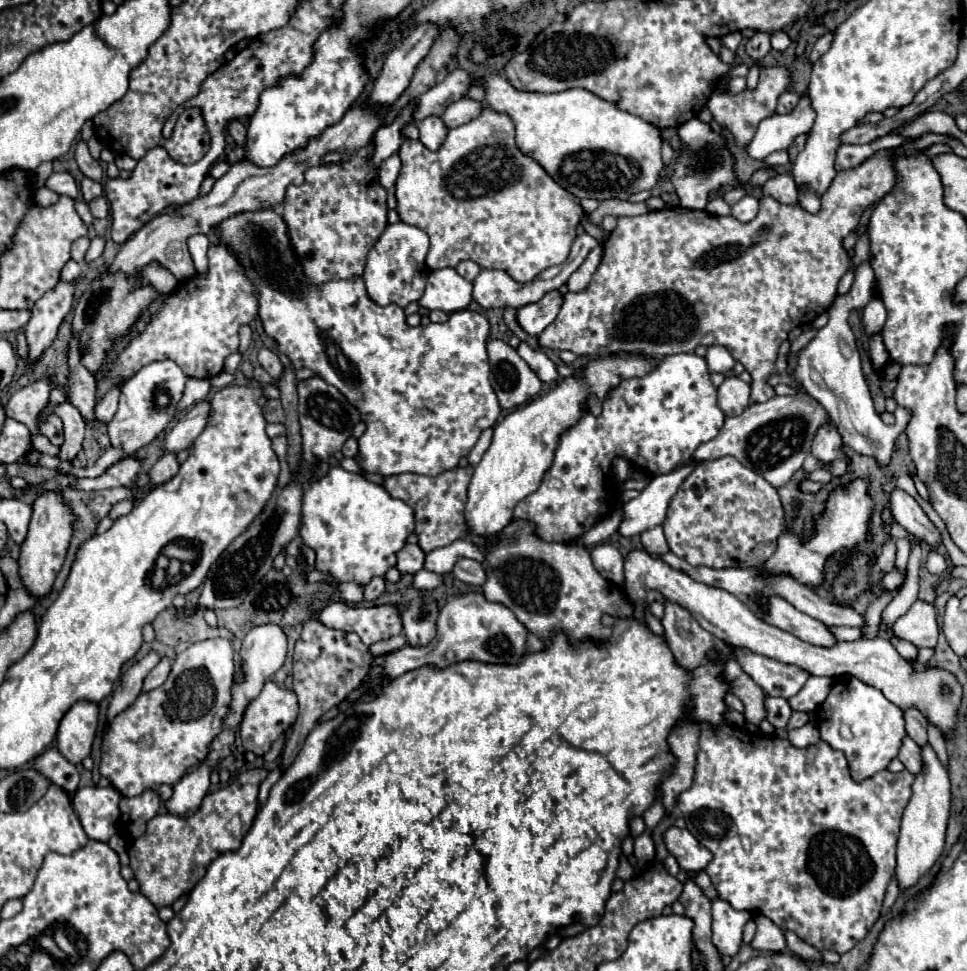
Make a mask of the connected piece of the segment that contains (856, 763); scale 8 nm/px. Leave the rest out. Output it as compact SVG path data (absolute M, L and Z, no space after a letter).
M856 677L838 681L836 687L832 687L830 695L816 711L816 725L822 739L832 749L838 749L846 755L856 781L886 769L888 763L898 755L902 739L906 737L902 709L888 701L882 691L862 683Z

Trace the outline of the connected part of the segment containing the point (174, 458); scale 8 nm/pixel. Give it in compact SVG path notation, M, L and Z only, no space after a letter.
M164 453L158 463L150 469L150 479L152 479L152 487L162 485L164 481L172 479L172 475L176 475L176 471L180 469L178 463L178 455L176 453Z

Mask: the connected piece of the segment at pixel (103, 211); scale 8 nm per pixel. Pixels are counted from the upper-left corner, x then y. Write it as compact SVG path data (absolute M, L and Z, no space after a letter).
M96 197L96 199L92 199L90 203L88 203L88 207L90 207L90 211L92 211L92 215L94 217L108 217L108 203L106 203L106 199L104 197Z

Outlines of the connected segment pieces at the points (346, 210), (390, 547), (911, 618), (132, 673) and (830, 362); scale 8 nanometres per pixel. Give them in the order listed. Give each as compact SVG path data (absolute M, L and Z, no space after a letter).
M370 145L352 157L328 153L322 165L306 171L302 185L286 189L280 215L288 223L288 235L312 283L362 275L368 249L388 225L386 191L378 183L378 169L368 163L370 153Z
M332 465L324 479L308 485L302 515L300 537L316 551L316 569L332 573L338 581L356 581L360 585L366 585L372 577L384 577L396 565L396 553L414 531L410 505L390 497L364 475L350 473L340 465Z
M916 601L906 615L902 615L894 625L894 633L900 639L906 639L920 647L936 647L938 641L938 613L936 607L928 601Z
M148 653L144 659L140 659L138 663L134 663L122 675L120 685L114 689L114 693L110 697L110 703L108 703L108 711L106 711L106 721L108 723L136 701L136 697L142 691L144 677L158 665L158 661L160 661L160 657L156 653Z
M866 261L856 269L852 289L846 295L838 295L836 301L830 305L828 323L796 355L796 367L792 371L792 377L800 383L800 387L804 387L804 393L808 393L826 409L826 413L830 415L830 421L836 423L844 445L852 447L854 451L862 455L874 455L882 465L888 465L894 439L905 431L911 412L906 408L898 407L897 423L884 425L880 415L874 411L872 397L860 367L860 353L856 349L856 341L848 325L850 311L866 307L872 295L874 295L874 271L870 263Z

